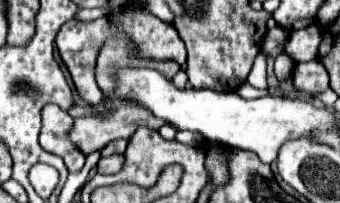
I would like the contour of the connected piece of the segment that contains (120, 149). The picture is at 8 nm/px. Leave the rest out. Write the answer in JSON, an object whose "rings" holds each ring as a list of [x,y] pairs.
{"rings":[[[113,140],[109,142],[103,150],[101,150],[101,156],[111,156],[111,154],[123,154],[127,148],[127,140]]]}

